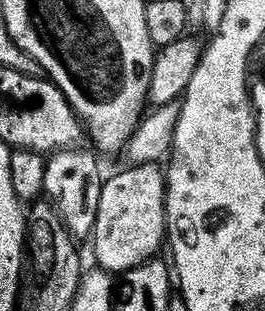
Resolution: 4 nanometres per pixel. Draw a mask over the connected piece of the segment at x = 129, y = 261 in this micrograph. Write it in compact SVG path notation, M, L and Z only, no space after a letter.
M158 163L123 166L120 172L115 172L112 176L110 173L101 186L101 198L97 198L96 218L89 237L89 245L91 244L92 250L95 251L94 263L104 272L122 274L133 266L158 257L159 247L164 247L167 235L166 197L167 178L164 169Z

